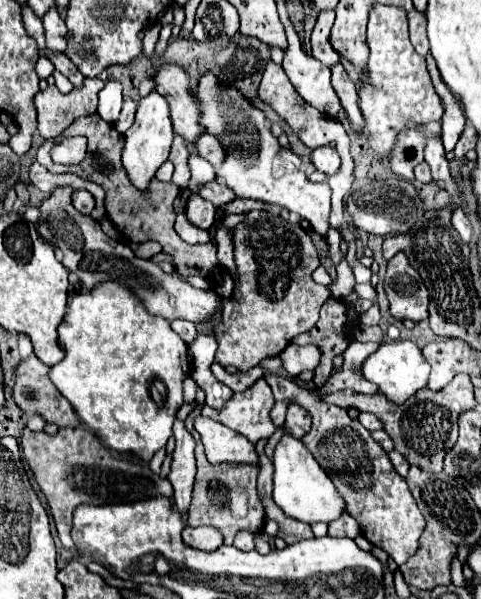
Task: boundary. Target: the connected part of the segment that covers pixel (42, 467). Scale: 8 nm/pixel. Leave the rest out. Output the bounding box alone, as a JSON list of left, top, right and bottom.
[19,427,173,551]

